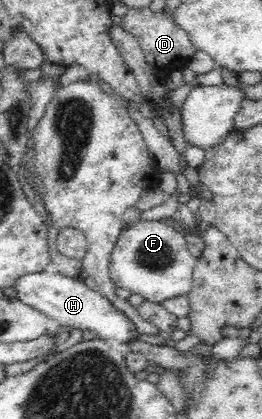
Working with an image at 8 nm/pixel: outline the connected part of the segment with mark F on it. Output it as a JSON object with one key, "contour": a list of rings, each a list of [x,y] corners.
{"contour":[[[164,219],[138,221],[132,226],[126,224],[118,236],[116,244],[110,254],[109,273],[117,287],[128,289],[131,293],[140,294],[145,301],[161,303],[176,296],[187,295],[192,290],[193,270],[196,266],[195,257],[188,248],[183,233],[170,227]]]}

